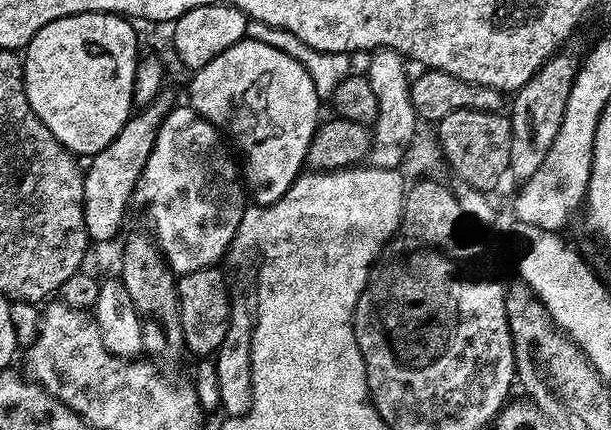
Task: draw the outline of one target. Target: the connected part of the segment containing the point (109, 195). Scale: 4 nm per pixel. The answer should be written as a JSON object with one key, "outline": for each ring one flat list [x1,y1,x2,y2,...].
{"outline":[[162,90,157,99,146,107,135,110,127,119,122,131,100,153,96,153,84,171,84,225,95,244,106,243,122,227,126,210,132,207,134,191,138,188,138,178,142,176,144,165,154,148,158,130,167,115,174,110,176,100,169,90]]}

